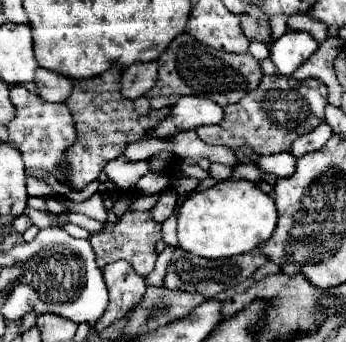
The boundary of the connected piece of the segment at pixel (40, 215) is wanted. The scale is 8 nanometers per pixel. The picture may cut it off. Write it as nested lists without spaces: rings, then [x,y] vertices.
[[[27,208],[25,214],[31,218],[31,222],[33,222],[35,226],[39,226],[39,228],[49,226],[49,216],[47,216],[45,212],[41,212],[41,210],[33,210],[33,208]]]

